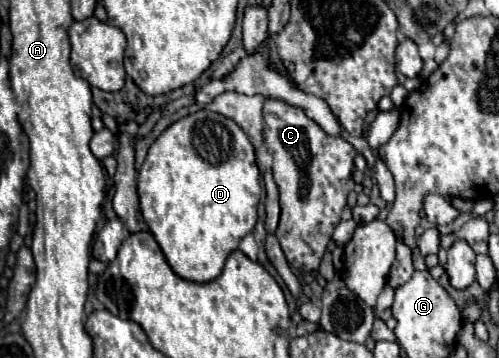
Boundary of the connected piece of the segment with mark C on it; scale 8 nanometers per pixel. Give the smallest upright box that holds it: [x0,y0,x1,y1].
[264,99,356,273]

